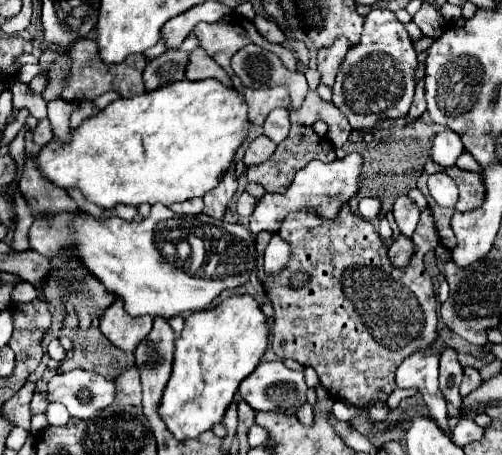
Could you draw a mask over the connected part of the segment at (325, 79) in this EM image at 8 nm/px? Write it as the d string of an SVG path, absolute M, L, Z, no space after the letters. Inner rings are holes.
M341 37L341 39L337 39L331 47L319 49L317 69L319 69L319 73L321 73L321 83L333 85L333 79L335 79L335 75L337 75L337 71L339 71L341 61L345 59L349 47L351 47L349 39Z

